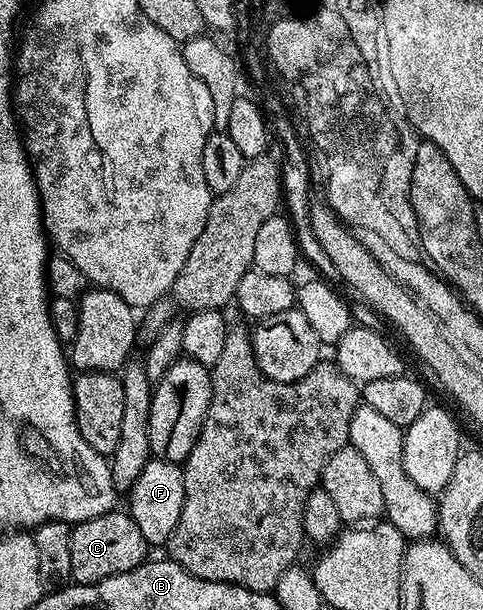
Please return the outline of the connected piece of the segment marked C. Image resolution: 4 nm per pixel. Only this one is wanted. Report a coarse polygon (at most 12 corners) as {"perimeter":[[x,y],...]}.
{"perimeter":[[114,508],[70,529],[71,578],[91,586],[146,561],[139,524]]}

